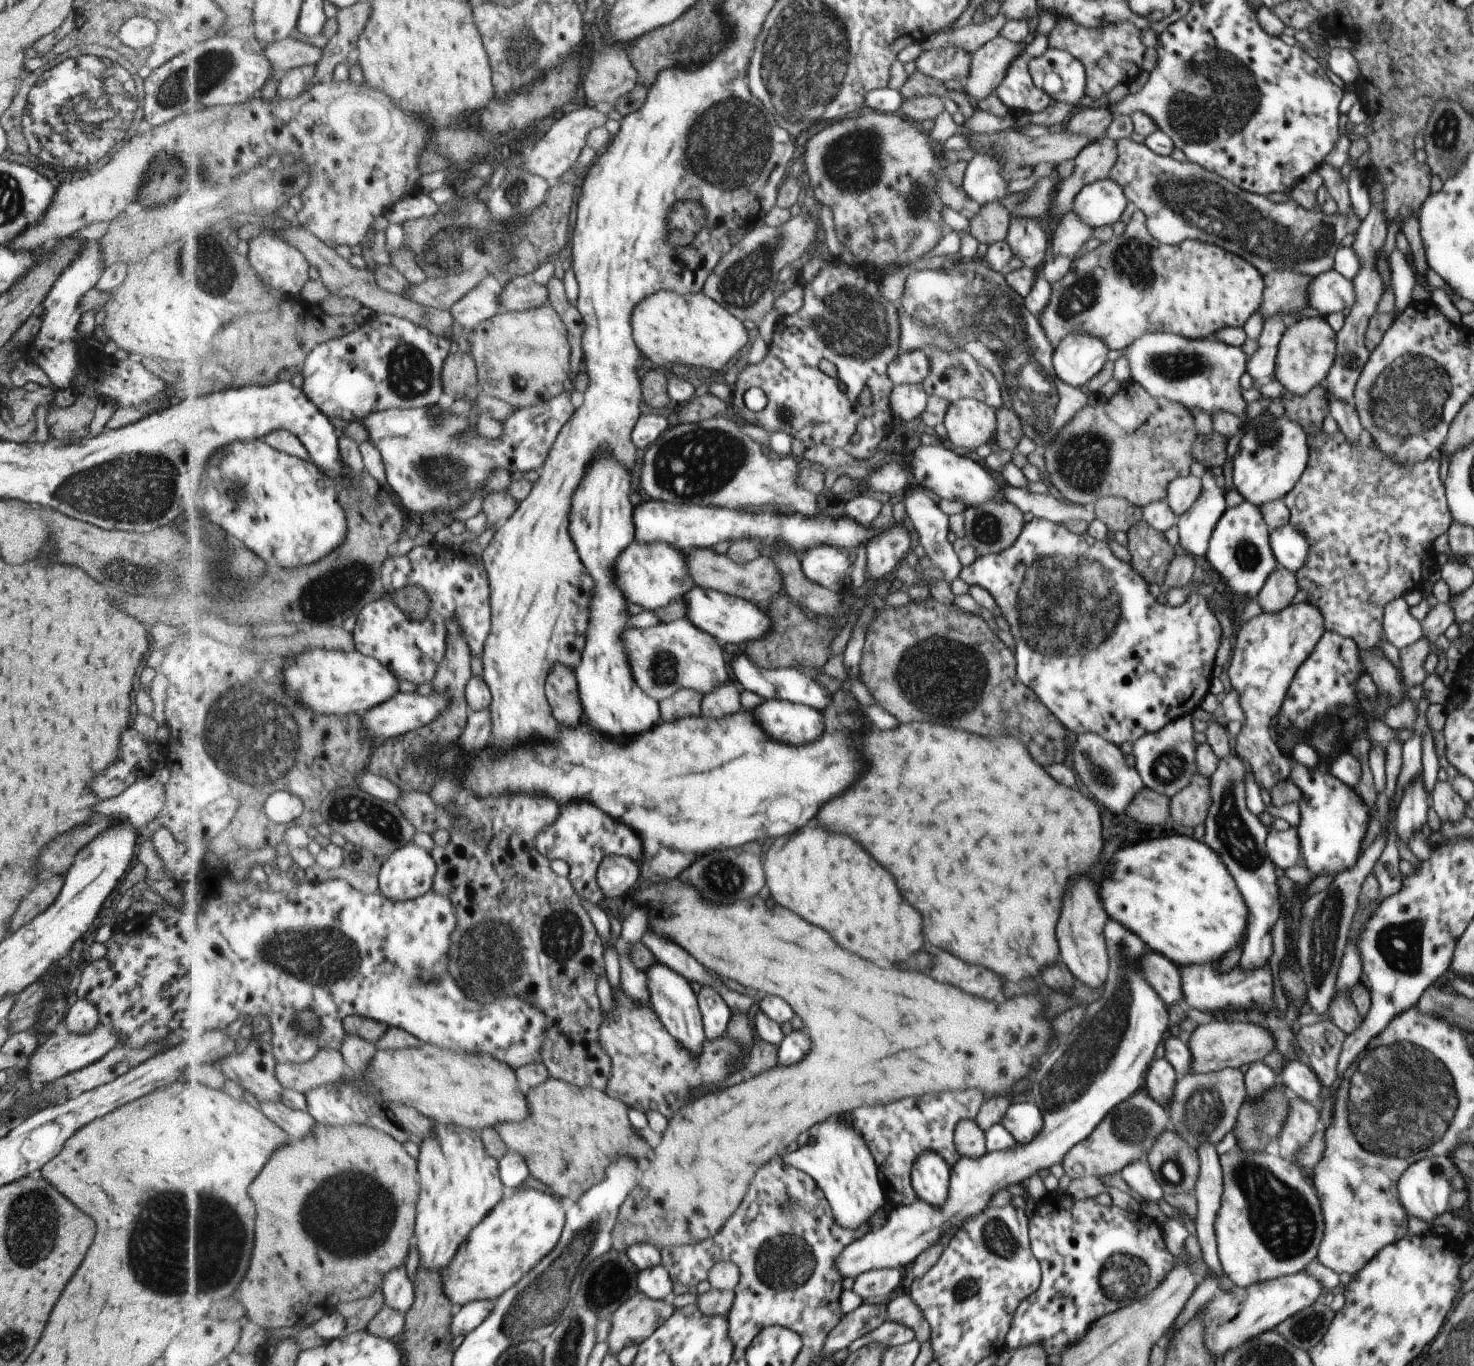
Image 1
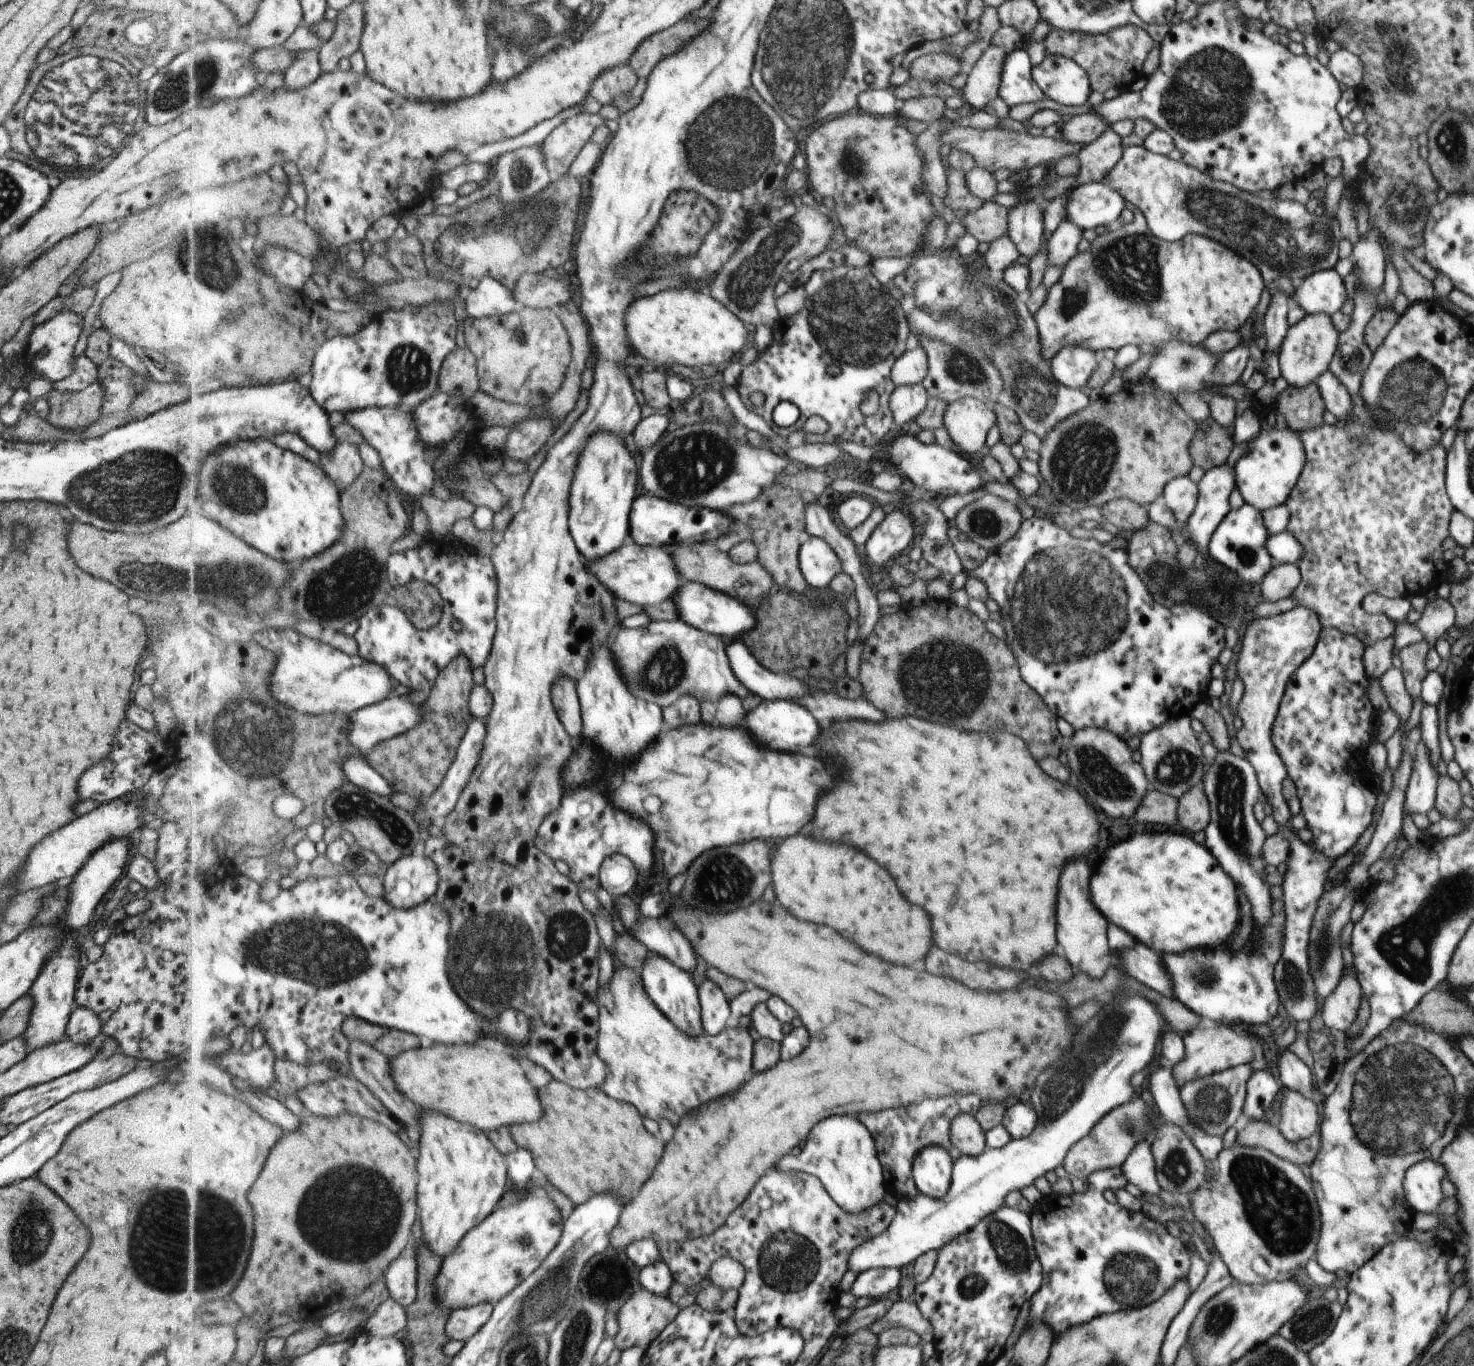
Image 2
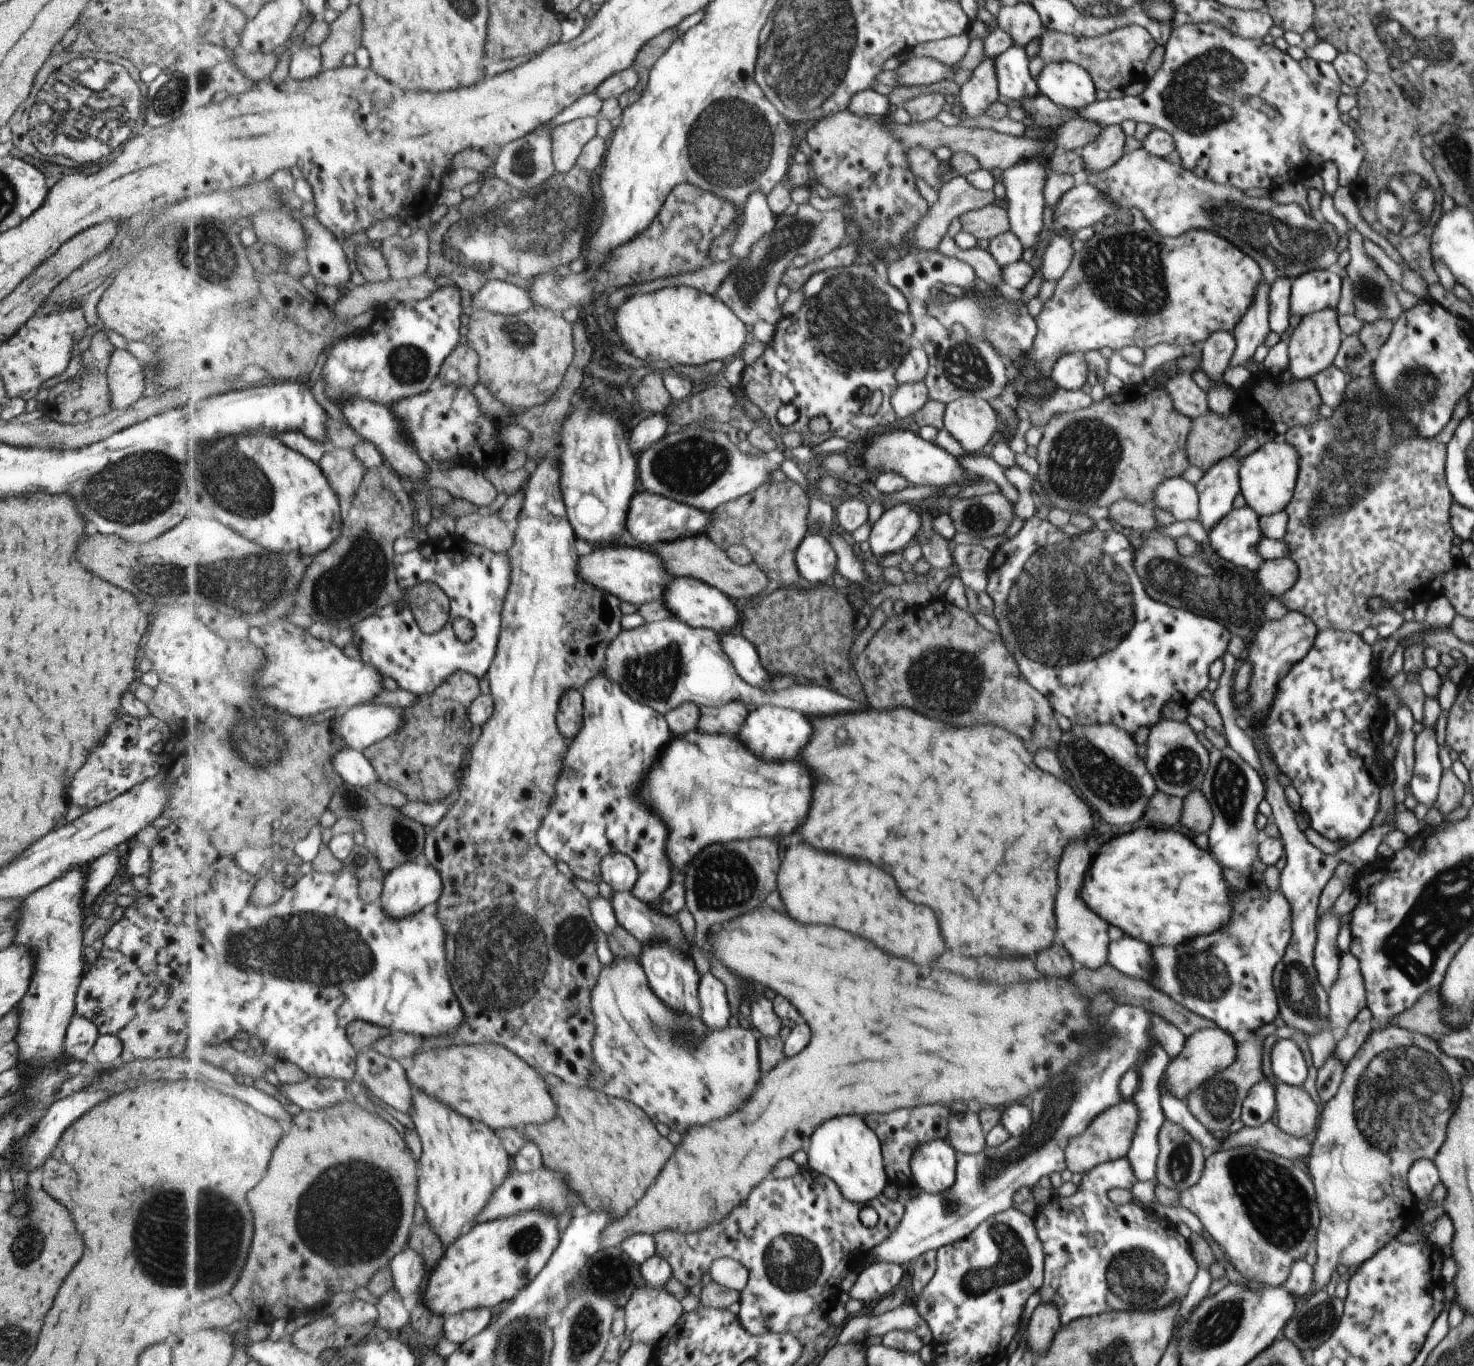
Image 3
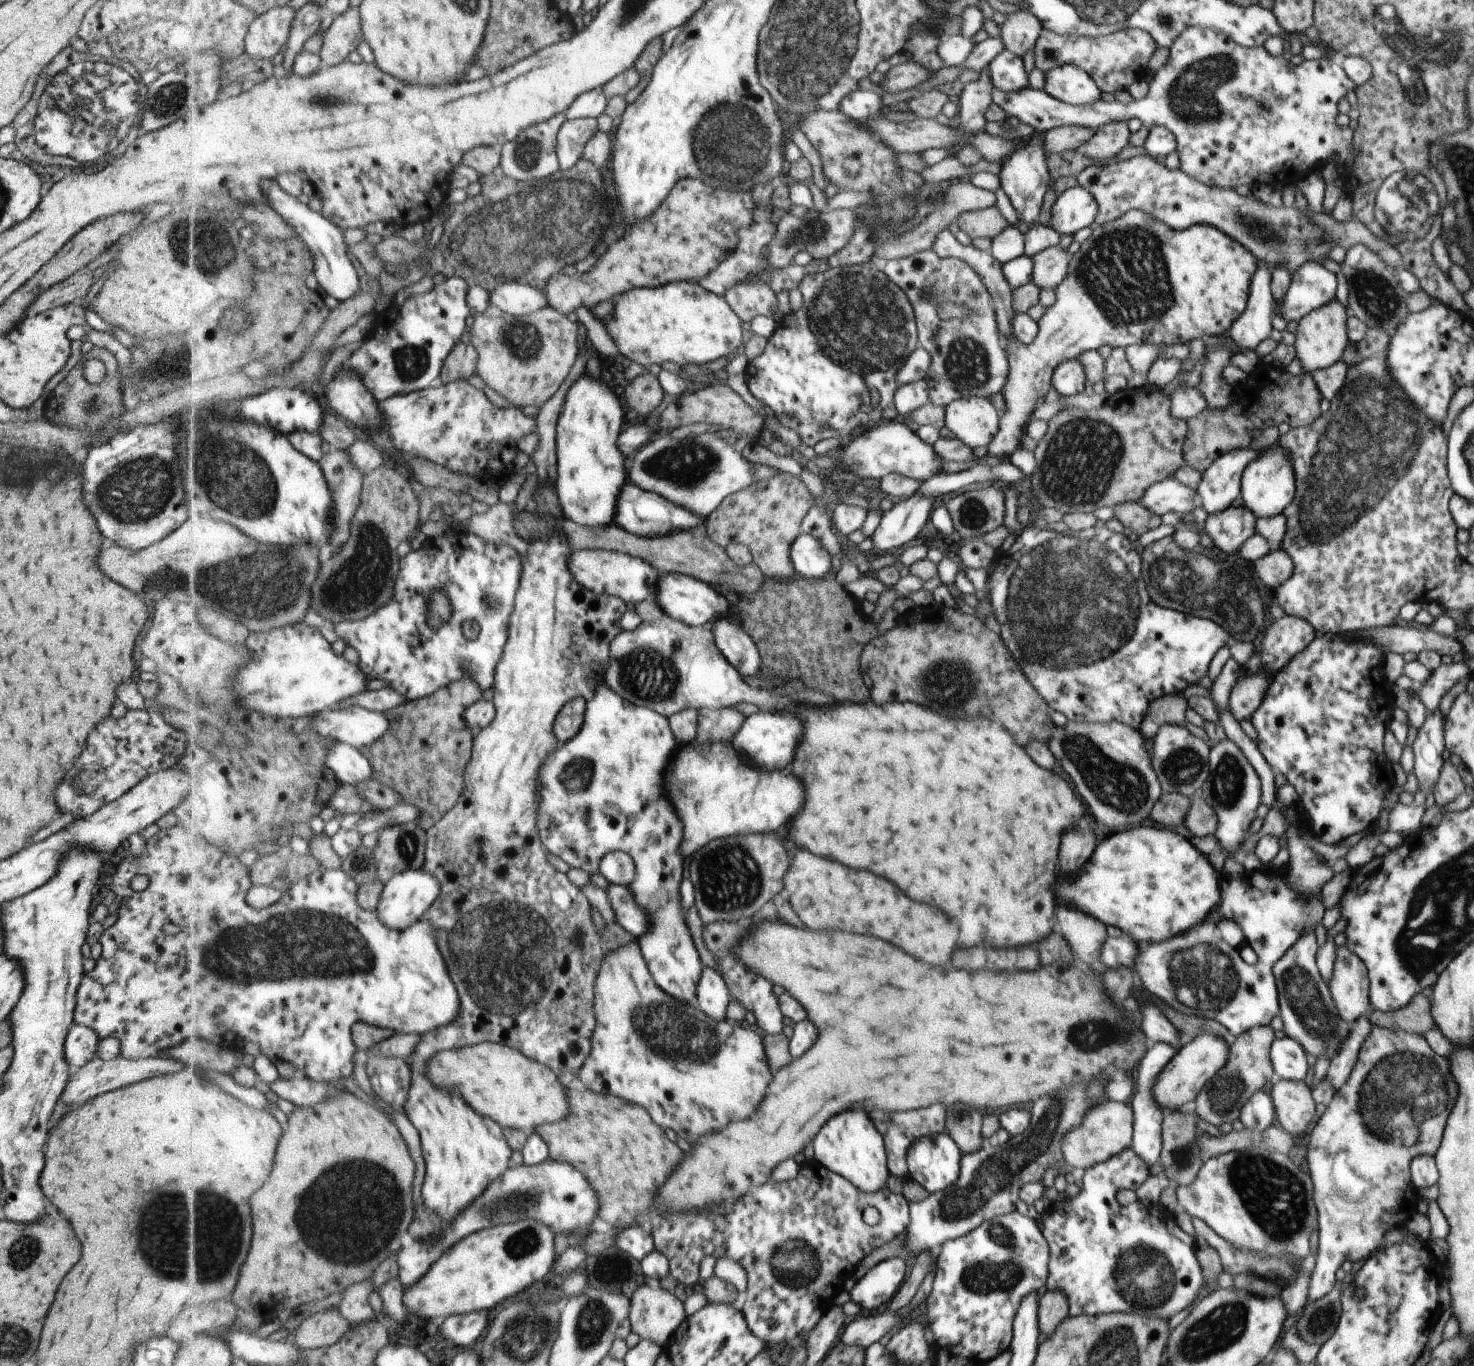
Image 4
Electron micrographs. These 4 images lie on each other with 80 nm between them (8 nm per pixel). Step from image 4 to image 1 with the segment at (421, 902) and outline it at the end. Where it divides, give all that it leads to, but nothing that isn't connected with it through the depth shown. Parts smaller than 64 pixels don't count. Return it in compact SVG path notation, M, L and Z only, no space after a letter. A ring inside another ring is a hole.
M412 843L382 860L377 871L381 880L381 890L387 897L395 901L413 901L434 890L439 864L431 852Z

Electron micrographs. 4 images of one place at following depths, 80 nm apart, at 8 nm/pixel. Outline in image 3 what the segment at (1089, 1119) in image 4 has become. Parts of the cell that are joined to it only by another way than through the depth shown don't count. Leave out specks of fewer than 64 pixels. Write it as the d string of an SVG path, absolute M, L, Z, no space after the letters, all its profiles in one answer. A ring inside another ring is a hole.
M1126 1100L1116 1104L1115 1107L1108 1108L1090 1124L1082 1135L1070 1138L1071 1142L1068 1143L1066 1154L1067 1169L1072 1173L1086 1175L1100 1164L1123 1159L1129 1154L1132 1144L1134 1144L1140 1122L1140 1109L1132 1100Z

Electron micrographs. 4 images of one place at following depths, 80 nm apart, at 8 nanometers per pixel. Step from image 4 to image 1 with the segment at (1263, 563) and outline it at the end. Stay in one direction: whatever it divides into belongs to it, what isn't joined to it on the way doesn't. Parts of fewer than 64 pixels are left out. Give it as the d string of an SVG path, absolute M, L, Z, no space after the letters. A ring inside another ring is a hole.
M1279 567L1267 580L1263 590L1259 592L1257 602L1264 613L1275 613L1290 605L1298 590L1296 573Z

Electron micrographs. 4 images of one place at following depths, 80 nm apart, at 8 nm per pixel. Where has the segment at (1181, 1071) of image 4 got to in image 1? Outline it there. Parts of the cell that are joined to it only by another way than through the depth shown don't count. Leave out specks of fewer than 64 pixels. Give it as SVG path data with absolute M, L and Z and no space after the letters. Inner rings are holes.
M1211 1021L1209 1024L1196 1025L1191 1032L1189 1048L1193 1060L1191 1072L1206 1074L1225 1069L1226 1067L1238 1068L1242 1064L1255 1063L1264 1058L1274 1048L1274 1033L1248 1021Z

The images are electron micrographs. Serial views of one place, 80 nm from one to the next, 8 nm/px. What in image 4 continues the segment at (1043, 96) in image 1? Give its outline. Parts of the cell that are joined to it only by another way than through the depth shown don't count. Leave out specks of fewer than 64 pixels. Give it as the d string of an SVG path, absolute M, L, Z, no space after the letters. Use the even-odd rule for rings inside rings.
M1005 49L989 64L988 72L995 88L1002 92L1020 92L1030 88L1027 66L1023 57Z

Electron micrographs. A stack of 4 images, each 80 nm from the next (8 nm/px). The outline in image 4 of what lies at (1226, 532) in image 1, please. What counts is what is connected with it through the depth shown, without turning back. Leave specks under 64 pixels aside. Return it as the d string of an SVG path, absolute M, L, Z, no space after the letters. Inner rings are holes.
M1245 507L1222 510L1206 518L1205 531L1213 541L1214 547L1226 556L1238 556L1238 548L1256 535L1258 520L1250 509Z

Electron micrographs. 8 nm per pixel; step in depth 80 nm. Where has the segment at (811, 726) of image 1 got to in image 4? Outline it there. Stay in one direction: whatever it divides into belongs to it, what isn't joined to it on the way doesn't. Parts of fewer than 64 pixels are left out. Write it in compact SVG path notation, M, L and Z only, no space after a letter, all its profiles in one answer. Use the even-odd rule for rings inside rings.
M760 710L746 719L742 730L736 735L734 746L766 770L784 770L796 758L798 744L804 738L804 732L804 724L798 718L782 714L780 710Z

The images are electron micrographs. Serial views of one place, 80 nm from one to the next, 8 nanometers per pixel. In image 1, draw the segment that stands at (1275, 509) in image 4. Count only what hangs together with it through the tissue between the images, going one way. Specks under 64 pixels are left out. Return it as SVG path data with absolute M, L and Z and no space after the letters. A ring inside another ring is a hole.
M1268 410L1246 422L1244 437L1232 464L1234 487L1246 501L1262 508L1294 490L1309 467L1308 454L1311 452L1308 452L1304 432L1305 429L1298 422L1289 420L1284 415L1275 418Z

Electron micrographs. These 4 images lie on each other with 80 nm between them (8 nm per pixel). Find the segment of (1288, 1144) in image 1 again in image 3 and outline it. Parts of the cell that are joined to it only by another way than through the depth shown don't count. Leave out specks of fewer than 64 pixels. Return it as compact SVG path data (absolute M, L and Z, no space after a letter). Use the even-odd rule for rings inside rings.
M1276 1082L1276 1111L1274 1115L1274 1121L1278 1128L1283 1132L1286 1132L1288 1136L1294 1138L1313 1137L1312 1130L1316 1128L1318 1124L1318 1106L1316 1102L1310 1098L1310 1094L1306 1090L1302 1090L1302 1087L1292 1086L1290 1084L1284 1084L1284 1082Z

